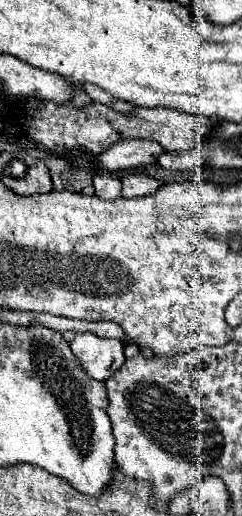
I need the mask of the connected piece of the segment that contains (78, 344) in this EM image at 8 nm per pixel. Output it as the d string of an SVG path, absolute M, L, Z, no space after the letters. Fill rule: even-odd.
M93 332L77 334L71 342L71 350L95 380L107 380L111 372L117 372L125 364L123 342L99 338Z

